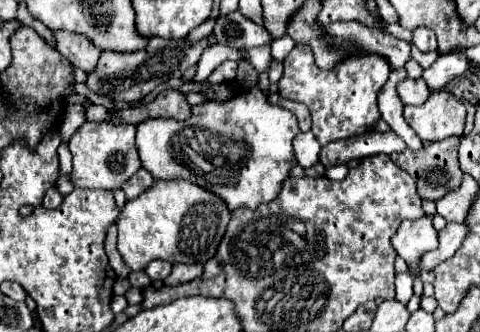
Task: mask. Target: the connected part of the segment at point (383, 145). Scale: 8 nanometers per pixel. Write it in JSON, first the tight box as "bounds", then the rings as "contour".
{"bounds":[319,132,407,168],"contour":[[[365,132],[355,138],[345,138],[323,146],[319,162],[329,168],[337,164],[347,164],[355,158],[365,158],[371,154],[391,154],[405,148],[407,144],[395,132]]]}

